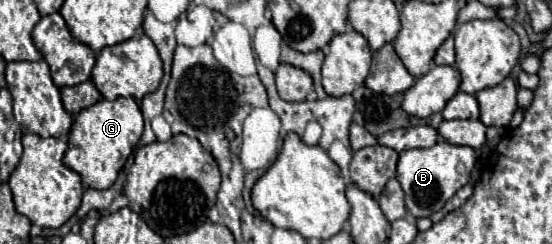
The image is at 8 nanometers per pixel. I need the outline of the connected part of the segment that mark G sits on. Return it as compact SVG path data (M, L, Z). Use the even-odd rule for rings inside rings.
M101 98L97 104L77 114L71 126L69 148L63 156L63 164L75 170L85 186L107 190L117 180L119 170L131 156L141 134L143 134L143 118L139 104L133 98L117 98L113 102Z

